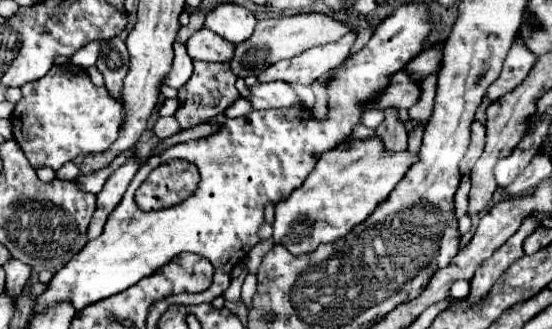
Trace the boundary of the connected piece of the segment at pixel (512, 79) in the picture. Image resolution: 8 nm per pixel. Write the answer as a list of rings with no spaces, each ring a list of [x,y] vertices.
[[[514,41],[512,49],[504,61],[504,69],[502,69],[500,77],[488,87],[488,97],[492,101],[498,101],[502,95],[516,89],[516,85],[520,85],[520,81],[524,81],[524,77],[530,73],[534,63],[536,63],[536,59],[532,57],[532,53],[528,53],[528,49],[524,49],[524,45],[520,45],[520,41]]]

